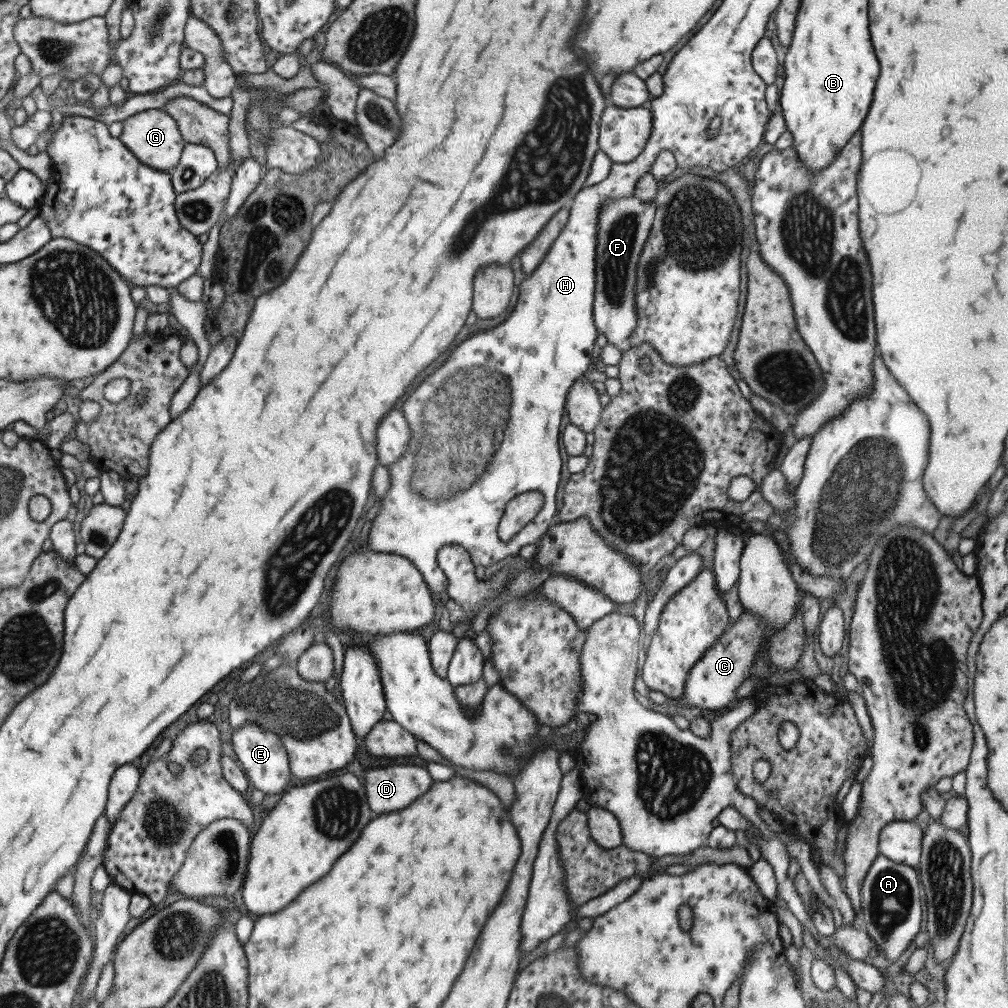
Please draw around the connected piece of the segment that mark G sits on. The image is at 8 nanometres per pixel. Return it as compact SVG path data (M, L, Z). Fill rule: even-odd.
M162 109L142 110L125 118L118 139L141 164L157 171L173 169L184 147L176 122Z

